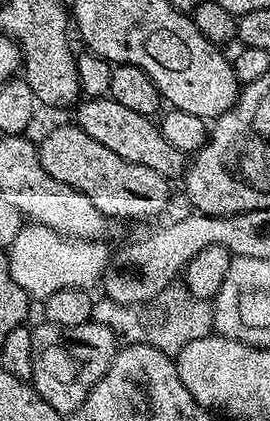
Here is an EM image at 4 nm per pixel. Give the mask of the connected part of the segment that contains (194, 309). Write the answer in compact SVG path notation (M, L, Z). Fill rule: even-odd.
M183 278L173 279L167 288L147 304L144 313L141 308L121 306L119 303L105 297L97 298L93 305L92 321L104 324L112 329L115 338L124 345L148 344L160 350L166 356L174 358L191 341L199 340L213 332L213 308L198 305L197 300L191 297L190 291Z

